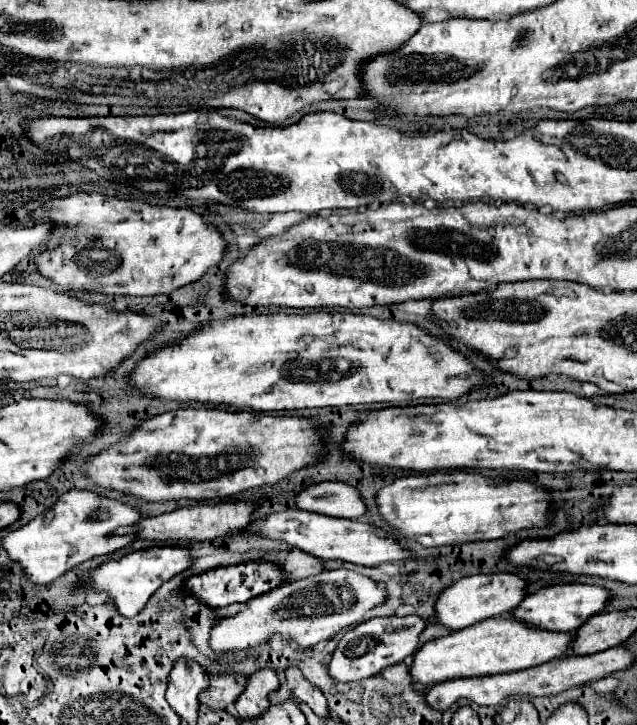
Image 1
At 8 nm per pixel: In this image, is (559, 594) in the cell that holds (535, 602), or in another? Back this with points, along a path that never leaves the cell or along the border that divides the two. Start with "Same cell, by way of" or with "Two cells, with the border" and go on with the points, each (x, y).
Same cell, by way of (550, 602)

